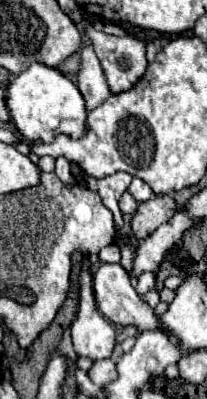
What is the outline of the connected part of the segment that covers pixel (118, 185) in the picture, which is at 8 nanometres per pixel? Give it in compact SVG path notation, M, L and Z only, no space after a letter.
M119 171L119 173L113 173L113 175L109 175L109 177L103 177L103 179L99 179L97 181L97 191L99 191L99 195L101 195L101 199L103 199L103 205L107 207L107 209L111 209L111 213L113 213L114 222L118 230L118 239L120 240L119 244L123 245L129 241L129 233L124 230L124 220L122 213L119 209L119 197L127 191L127 187L131 185L131 175L129 173L123 173L123 171Z

